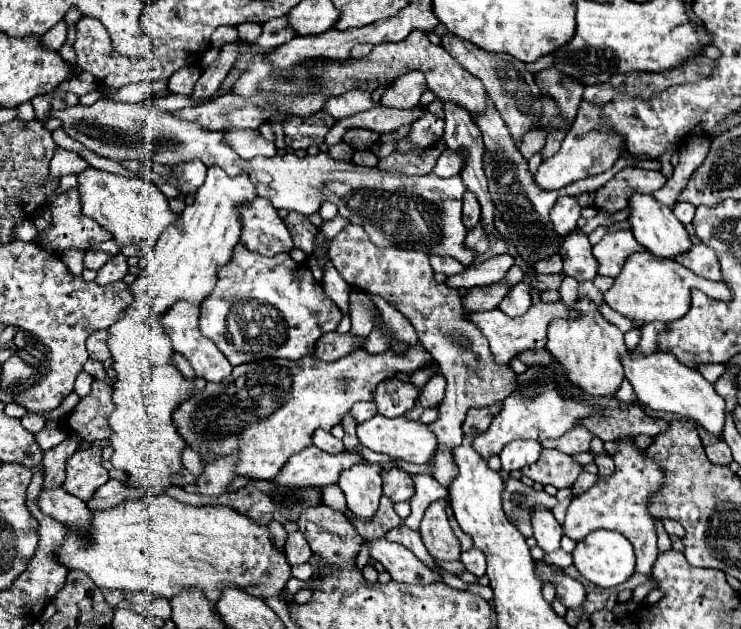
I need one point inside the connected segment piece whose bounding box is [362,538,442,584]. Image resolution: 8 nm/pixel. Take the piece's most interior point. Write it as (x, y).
(403, 566)

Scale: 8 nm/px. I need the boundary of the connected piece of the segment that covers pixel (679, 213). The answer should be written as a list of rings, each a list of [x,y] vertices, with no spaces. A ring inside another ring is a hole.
[[[678,202],[678,204],[674,204],[674,214],[676,214],[676,218],[678,218],[682,224],[692,222],[694,212],[696,212],[696,206],[690,204],[690,202]]]

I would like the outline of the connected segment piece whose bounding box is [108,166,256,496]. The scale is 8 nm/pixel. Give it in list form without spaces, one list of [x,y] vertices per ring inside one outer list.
[[[210,166],[206,182],[194,194],[194,202],[186,206],[184,212],[178,216],[180,226],[168,226],[162,232],[162,236],[156,242],[154,252],[148,258],[146,268],[140,272],[136,282],[130,286],[134,294],[134,304],[110,328],[110,352],[114,360],[114,370],[116,370],[116,382],[114,382],[116,410],[108,418],[108,424],[114,430],[110,438],[114,454],[110,460],[114,468],[120,468],[128,474],[130,486],[144,488],[152,496],[162,494],[168,486],[172,486],[170,482],[172,474],[176,474],[182,468],[180,450],[184,448],[184,440],[178,434],[176,426],[172,424],[172,412],[194,390],[194,382],[184,380],[184,376],[170,364],[170,356],[174,354],[174,350],[170,348],[170,340],[164,334],[158,318],[176,300],[188,300],[194,304],[202,304],[202,300],[212,292],[212,288],[216,286],[216,266],[226,264],[230,260],[232,248],[240,240],[240,232],[242,232],[242,222],[238,216],[240,208],[250,204],[252,198],[256,198],[256,186],[250,182],[250,178],[244,172],[236,176],[228,176],[218,166]]]

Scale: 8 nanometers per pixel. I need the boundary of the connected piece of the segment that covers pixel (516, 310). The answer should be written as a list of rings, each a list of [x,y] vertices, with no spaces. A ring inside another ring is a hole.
[[[520,282],[520,284],[516,284],[510,292],[508,292],[508,296],[500,302],[500,310],[504,312],[504,314],[510,314],[512,318],[514,316],[522,316],[522,314],[526,314],[528,312],[528,308],[530,308],[530,288],[528,288],[528,284],[524,284],[524,282]]]

